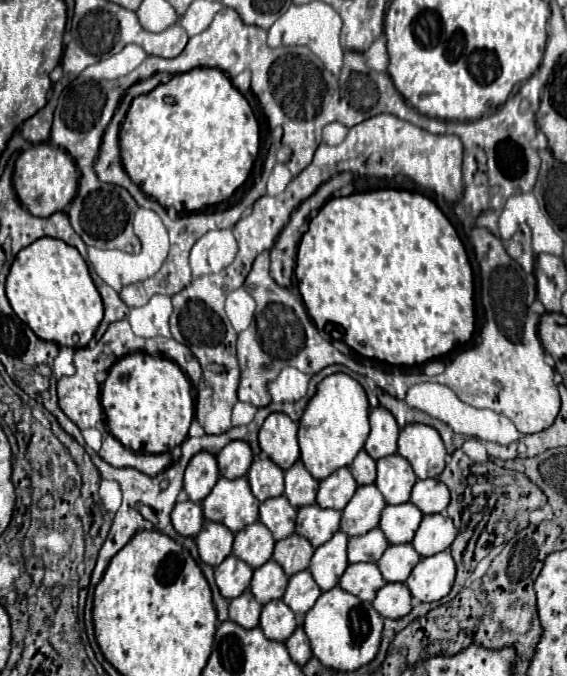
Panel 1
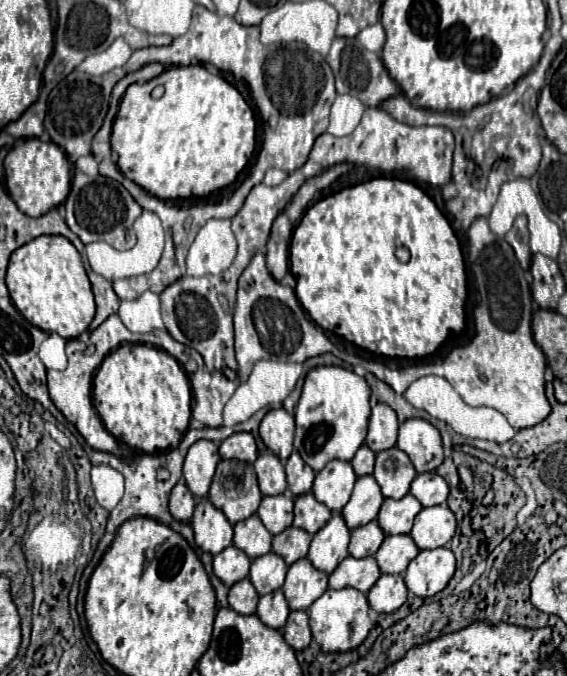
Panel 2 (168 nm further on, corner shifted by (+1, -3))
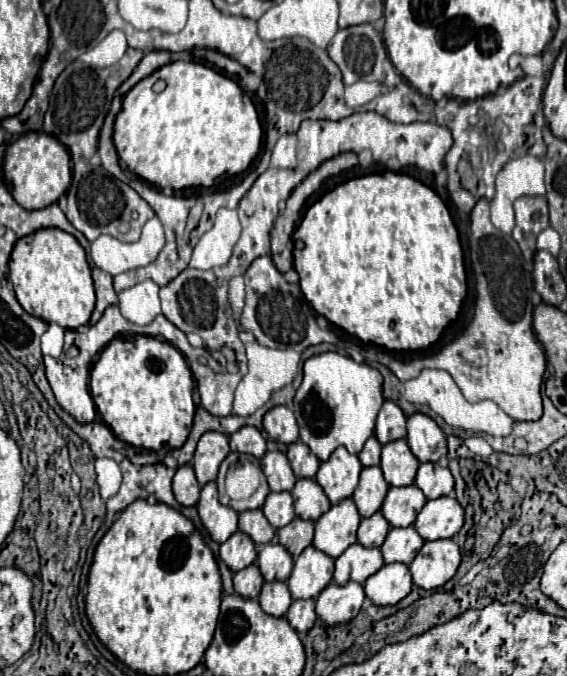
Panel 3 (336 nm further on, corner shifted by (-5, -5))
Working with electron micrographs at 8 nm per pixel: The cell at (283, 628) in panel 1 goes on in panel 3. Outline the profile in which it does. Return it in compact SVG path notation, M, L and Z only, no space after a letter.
M273 581L273 583L263 585L261 595L259 595L259 605L267 615L285 617L291 603L293 603L293 599L291 599L291 593L285 583Z

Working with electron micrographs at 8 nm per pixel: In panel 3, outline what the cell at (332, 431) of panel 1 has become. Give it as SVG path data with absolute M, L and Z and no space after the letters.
M321 353L305 361L303 383L293 397L293 411L301 429L301 441L319 461L327 461L337 447L359 453L373 435L377 413L383 405L383 377L367 363L359 365L339 353Z

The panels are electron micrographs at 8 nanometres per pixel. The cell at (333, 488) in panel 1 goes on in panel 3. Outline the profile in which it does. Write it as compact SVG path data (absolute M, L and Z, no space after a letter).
M339 447L329 457L329 461L321 463L319 473L315 475L315 481L323 487L331 505L337 505L343 499L353 497L353 491L359 483L361 469L363 467L361 467L357 455L351 455L351 453L347 453L347 449Z

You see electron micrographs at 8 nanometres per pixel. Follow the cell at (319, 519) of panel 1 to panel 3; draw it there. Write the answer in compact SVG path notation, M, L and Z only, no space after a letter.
M297 481L291 495L295 501L295 513L301 519L317 521L323 513L327 513L327 509L331 509L327 495L319 489L317 481Z

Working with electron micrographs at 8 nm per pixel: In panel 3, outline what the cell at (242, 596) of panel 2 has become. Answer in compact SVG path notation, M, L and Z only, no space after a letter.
M253 563L247 569L235 573L233 587L235 587L235 593L243 599L257 599L263 587L263 577L259 573L259 567Z

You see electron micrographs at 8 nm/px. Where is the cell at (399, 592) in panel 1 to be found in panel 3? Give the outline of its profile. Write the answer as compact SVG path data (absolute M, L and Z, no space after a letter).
M395 563L395 565L383 565L383 569L371 575L363 587L367 599L371 599L373 605L387 607L397 605L401 599L405 599L411 593L413 581L409 567L403 563Z

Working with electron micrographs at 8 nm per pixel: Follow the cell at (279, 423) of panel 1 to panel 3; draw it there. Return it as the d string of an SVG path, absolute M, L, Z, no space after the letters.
M283 405L267 411L267 417L263 417L263 429L271 439L281 441L285 445L291 445L299 439L299 427L295 415L291 409Z

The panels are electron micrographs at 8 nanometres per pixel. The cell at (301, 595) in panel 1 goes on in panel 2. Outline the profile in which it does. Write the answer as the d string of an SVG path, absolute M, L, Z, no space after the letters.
M299 559L287 571L283 593L291 609L307 609L327 591L327 573L317 571L309 559Z

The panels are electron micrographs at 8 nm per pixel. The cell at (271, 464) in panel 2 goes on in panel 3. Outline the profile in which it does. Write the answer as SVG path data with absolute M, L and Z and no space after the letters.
M281 451L265 453L261 459L261 467L269 481L271 491L291 491L293 489L297 477L293 475L293 469L291 469L285 453L281 453Z

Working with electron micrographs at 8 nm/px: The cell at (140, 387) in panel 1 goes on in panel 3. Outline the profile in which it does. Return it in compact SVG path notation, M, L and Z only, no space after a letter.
M119 335L115 337L99 355L99 361L91 369L89 377L91 397L95 401L97 413L101 421L115 433L117 439L133 445L143 447L149 451L159 451L163 447L179 449L189 437L195 405L193 405L193 375L185 357L167 341L147 335Z

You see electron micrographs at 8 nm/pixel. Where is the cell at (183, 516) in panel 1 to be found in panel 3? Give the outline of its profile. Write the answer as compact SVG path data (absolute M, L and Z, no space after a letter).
M181 465L173 477L173 493L175 499L183 505L183 507L195 507L199 501L199 491L201 485L195 479L195 473L191 469L191 465Z

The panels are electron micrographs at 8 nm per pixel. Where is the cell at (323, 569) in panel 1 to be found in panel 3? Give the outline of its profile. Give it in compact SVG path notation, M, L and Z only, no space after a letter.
M345 499L339 505L333 505L319 521L315 521L315 539L313 547L337 559L347 547L357 543L359 513L353 499Z

